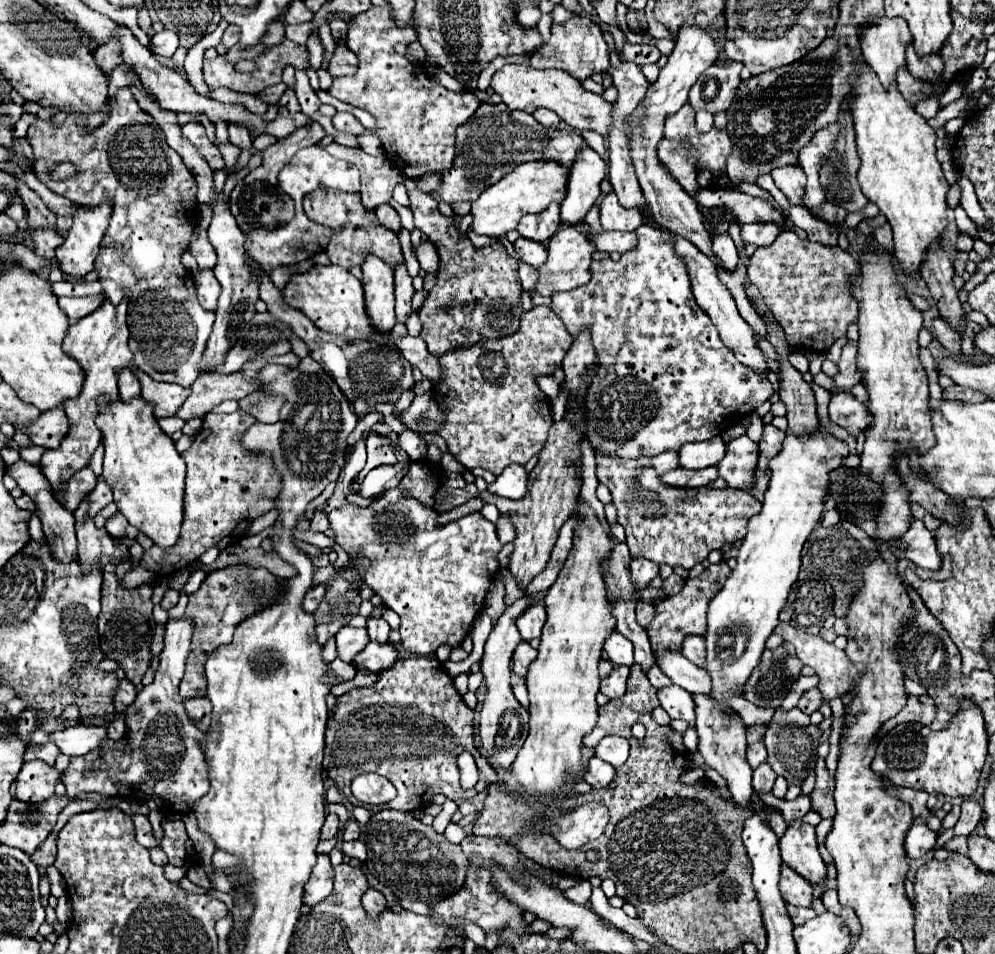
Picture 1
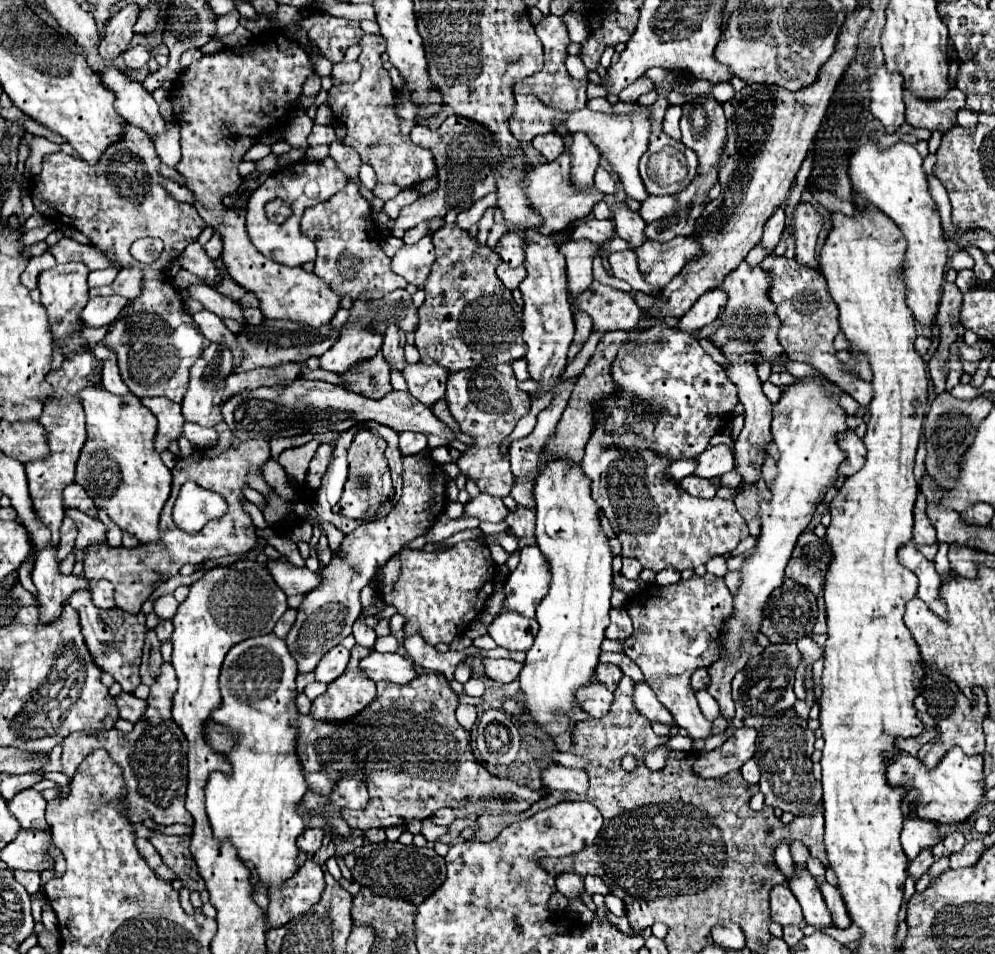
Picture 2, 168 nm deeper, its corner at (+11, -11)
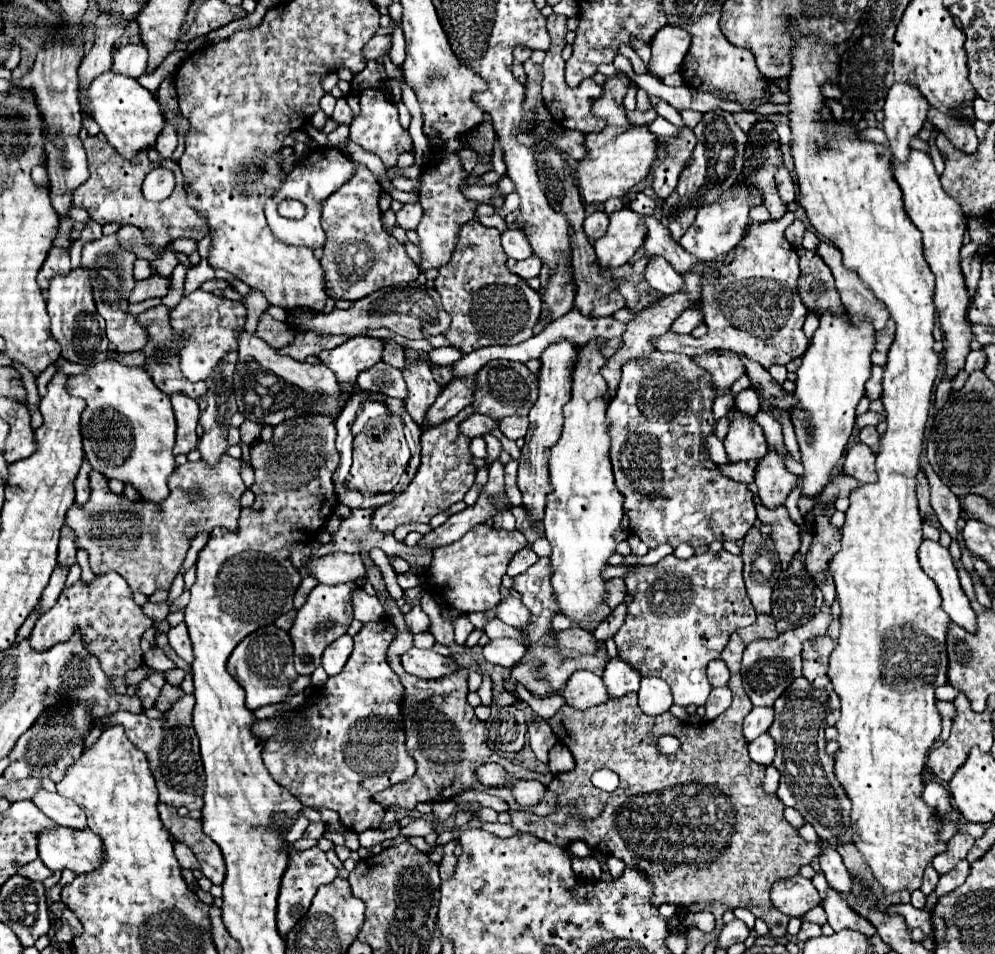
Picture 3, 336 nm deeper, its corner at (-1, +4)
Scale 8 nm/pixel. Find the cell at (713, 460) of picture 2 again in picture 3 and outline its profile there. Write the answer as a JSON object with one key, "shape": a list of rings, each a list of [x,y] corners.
{"shape":[[[736,408],[728,410],[730,428],[724,438],[724,448],[728,452],[730,462],[740,460],[756,460],[766,454],[766,438],[760,428],[760,424],[754,420],[754,416],[744,414]]]}

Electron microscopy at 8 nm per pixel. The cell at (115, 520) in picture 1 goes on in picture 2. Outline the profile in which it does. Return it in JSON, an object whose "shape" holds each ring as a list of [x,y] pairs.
{"shape":[[[66,509],[66,515],[72,517],[78,525],[78,539],[76,539],[76,561],[83,559],[83,549],[92,545],[92,543],[102,543],[106,541],[106,535],[108,535],[108,527],[96,519],[96,517],[90,517],[78,509]]]}

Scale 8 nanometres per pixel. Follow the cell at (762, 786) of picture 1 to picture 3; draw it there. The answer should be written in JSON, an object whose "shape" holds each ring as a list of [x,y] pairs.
{"shape":[[[764,732],[762,736],[758,736],[756,740],[752,740],[748,744],[748,752],[750,752],[750,758],[756,764],[770,766],[772,760],[774,760],[774,740],[772,740],[772,736],[768,732]]]}

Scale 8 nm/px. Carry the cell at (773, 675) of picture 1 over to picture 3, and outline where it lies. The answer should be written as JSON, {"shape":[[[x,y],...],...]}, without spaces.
{"shape":[[[822,606],[820,612],[804,626],[788,630],[774,640],[754,640],[746,646],[742,658],[742,684],[754,706],[772,706],[776,698],[792,684],[792,680],[802,676],[802,642],[808,638],[818,638],[826,634],[826,628],[832,622],[830,606]]]}

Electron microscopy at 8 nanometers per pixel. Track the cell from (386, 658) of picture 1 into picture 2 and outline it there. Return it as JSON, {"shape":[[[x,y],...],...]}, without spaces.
{"shape":[[[372,651],[368,657],[362,659],[360,669],[372,681],[392,681],[398,685],[404,685],[418,675],[418,671],[410,663],[410,659],[406,659],[398,653]]]}

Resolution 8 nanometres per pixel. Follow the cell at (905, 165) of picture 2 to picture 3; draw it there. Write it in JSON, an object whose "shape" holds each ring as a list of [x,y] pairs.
{"shape":[[[912,150],[906,164],[894,164],[894,178],[904,194],[904,210],[912,224],[922,232],[924,258],[936,276],[936,292],[934,304],[938,312],[938,320],[944,332],[944,362],[946,362],[946,378],[954,378],[962,368],[964,360],[970,352],[970,342],[974,340],[972,324],[966,322],[966,310],[970,306],[968,288],[960,270],[960,248],[964,240],[964,232],[968,226],[968,218],[962,214],[958,202],[942,190],[940,178],[934,170],[934,164],[926,152]]]}

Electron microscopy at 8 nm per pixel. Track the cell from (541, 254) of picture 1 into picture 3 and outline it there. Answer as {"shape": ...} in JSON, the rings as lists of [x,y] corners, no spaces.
{"shape":[[[534,254],[530,258],[526,258],[526,260],[508,260],[506,262],[506,268],[510,272],[514,272],[516,276],[520,276],[522,280],[528,280],[528,278],[538,276],[540,274],[540,266],[542,266],[542,262]]]}

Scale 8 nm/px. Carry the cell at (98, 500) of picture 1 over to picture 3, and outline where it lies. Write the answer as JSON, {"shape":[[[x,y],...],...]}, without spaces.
{"shape":[[[64,526],[60,532],[60,548],[58,548],[58,566],[70,568],[72,564],[76,564],[76,546],[74,546],[74,532]]]}

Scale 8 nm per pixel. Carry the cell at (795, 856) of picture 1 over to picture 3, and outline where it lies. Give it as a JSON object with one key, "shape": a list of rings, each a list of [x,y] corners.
{"shape":[[[828,888],[828,896],[826,896],[826,900],[822,902],[822,908],[826,910],[826,914],[828,914],[828,924],[834,928],[834,932],[848,928],[848,930],[862,932],[862,934],[868,936],[868,938],[872,938],[872,936],[876,934],[876,928],[874,928],[866,918],[858,916],[858,914],[848,906],[848,902],[842,900],[840,894],[838,894],[836,890],[832,890],[832,888]]]}

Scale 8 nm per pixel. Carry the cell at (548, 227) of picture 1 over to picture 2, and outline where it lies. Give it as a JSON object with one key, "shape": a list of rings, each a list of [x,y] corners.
{"shape":[[[506,235],[498,241],[496,253],[500,253],[502,261],[510,267],[518,267],[524,263],[524,251],[526,251],[526,239],[522,235]]]}

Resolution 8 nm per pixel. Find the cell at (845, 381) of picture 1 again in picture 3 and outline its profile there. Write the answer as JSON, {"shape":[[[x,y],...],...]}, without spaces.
{"shape":[[[889,319],[884,329],[876,333],[876,360],[871,360],[874,365],[885,366],[894,331],[895,323]]]}

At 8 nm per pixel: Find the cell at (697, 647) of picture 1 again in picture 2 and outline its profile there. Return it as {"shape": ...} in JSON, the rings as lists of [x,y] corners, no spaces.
{"shape":[[[704,667],[694,671],[694,675],[692,675],[692,689],[704,689],[708,683],[710,683],[710,677],[708,677],[708,671]]]}

